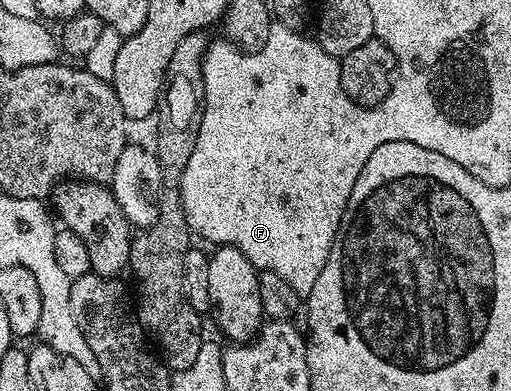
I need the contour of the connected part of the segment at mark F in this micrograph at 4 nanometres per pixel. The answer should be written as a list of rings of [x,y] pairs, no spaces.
[[[275,22],[272,23],[271,29],[267,31],[267,40],[259,45],[254,54],[244,54],[234,43],[232,43],[232,41],[226,38],[220,38],[216,44],[214,41],[214,43],[210,45],[209,51],[203,57],[203,117],[201,118],[201,126],[199,127],[199,133],[197,134],[197,142],[193,146],[193,154],[189,154],[189,166],[185,166],[185,174],[179,183],[179,193],[181,194],[181,202],[183,203],[183,209],[185,210],[187,225],[190,226],[192,233],[194,233],[198,239],[200,236],[201,239],[208,240],[208,242],[211,243],[211,246],[226,246],[228,248],[241,250],[241,254],[245,254],[245,258],[249,258],[249,262],[256,270],[259,272],[272,272],[273,274],[277,274],[277,278],[285,278],[285,282],[289,282],[289,286],[293,286],[293,290],[300,298],[306,298],[311,294],[313,282],[317,282],[317,274],[321,274],[321,270],[325,270],[325,262],[329,258],[329,250],[333,246],[335,235],[339,229],[339,223],[345,214],[345,206],[349,202],[349,194],[353,194],[353,186],[358,184],[359,175],[365,166],[365,162],[369,158],[369,154],[373,154],[373,150],[377,150],[377,146],[383,144],[379,140],[379,132],[371,132],[371,116],[379,116],[379,104],[375,104],[371,108],[360,108],[359,105],[354,104],[343,92],[343,87],[341,86],[341,74],[338,70],[331,70],[331,72],[315,72],[316,49],[313,47],[313,44],[313,49],[311,49],[310,42],[307,41],[303,35],[304,33],[302,31],[295,31],[285,27],[281,23]]]

